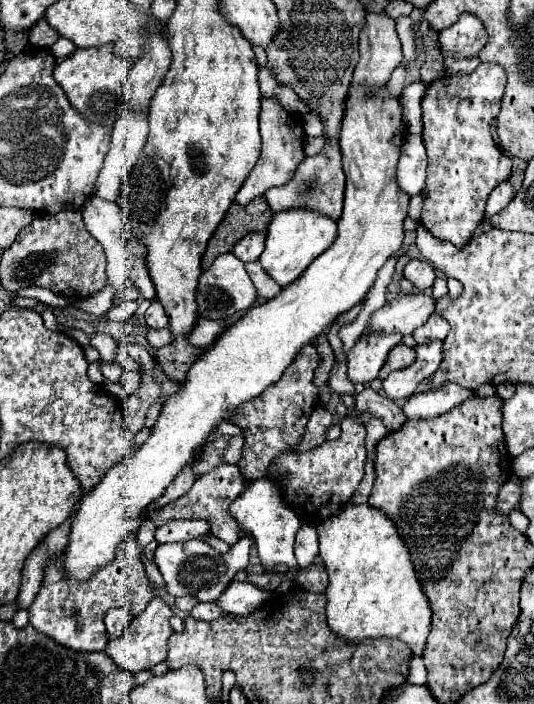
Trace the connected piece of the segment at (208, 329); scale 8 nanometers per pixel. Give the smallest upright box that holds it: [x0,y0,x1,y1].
[188,318,226,348]

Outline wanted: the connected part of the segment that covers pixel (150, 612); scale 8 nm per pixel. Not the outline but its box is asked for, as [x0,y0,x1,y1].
[104,596,172,674]

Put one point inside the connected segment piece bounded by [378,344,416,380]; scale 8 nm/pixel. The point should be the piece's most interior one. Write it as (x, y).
(402, 356)

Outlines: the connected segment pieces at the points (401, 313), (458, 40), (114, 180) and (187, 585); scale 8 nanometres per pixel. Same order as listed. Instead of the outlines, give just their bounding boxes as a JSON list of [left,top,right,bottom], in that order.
[[362,294,434,334],[440,14,486,56],[96,108,148,200],[154,538,254,602]]

